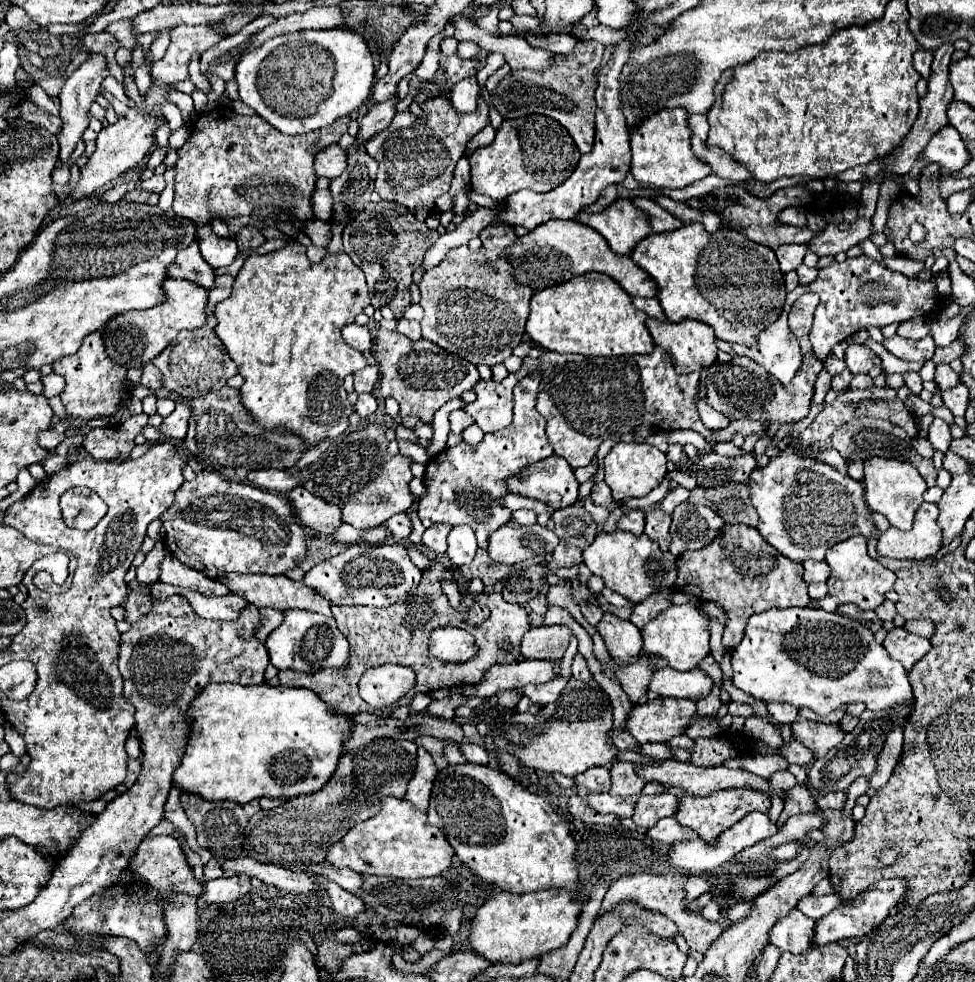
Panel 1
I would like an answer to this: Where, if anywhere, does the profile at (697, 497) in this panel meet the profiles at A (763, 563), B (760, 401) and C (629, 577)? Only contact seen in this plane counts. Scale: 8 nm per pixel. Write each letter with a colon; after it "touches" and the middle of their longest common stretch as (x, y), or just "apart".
A: touches (740, 523)
B: apart
C: apart

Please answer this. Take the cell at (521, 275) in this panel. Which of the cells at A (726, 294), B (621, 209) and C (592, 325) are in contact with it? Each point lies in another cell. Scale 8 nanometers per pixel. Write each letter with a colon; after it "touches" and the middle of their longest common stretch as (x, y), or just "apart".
A: touches (646, 272)
B: touches (601, 235)
C: touches (586, 273)

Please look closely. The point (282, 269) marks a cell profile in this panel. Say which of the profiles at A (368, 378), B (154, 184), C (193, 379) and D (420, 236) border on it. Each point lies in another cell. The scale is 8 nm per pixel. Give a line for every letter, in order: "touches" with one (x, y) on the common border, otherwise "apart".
A: touches (360, 369)
B: apart
C: touches (216, 323)
D: touches (362, 272)

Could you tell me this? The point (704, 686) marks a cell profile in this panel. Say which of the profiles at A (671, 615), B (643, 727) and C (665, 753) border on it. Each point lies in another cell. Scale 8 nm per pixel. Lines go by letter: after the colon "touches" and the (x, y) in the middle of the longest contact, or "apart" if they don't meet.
A: touches (681, 671)
B: touches (679, 698)
C: apart

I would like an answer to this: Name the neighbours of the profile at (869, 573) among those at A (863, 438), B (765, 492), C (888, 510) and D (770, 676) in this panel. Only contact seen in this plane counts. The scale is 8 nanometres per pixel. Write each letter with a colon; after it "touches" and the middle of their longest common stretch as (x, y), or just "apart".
A: apart
B: touches (843, 541)
C: apart
D: touches (824, 609)

